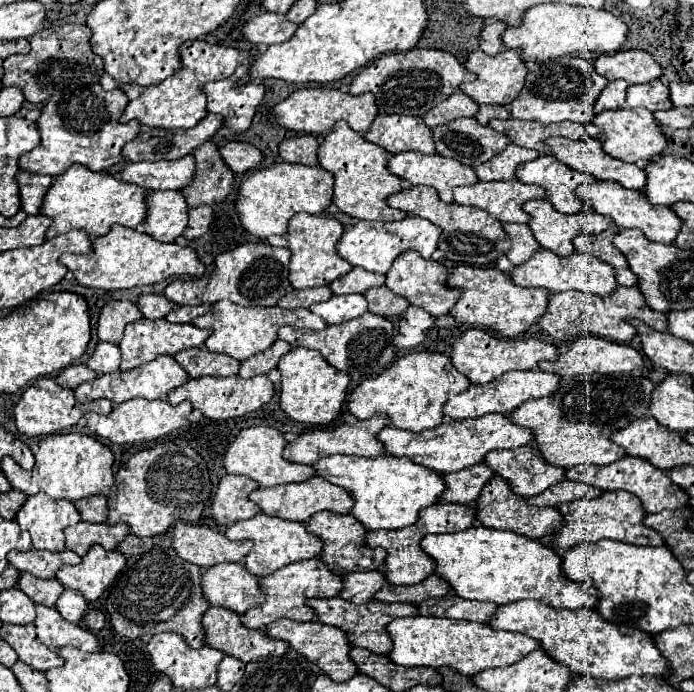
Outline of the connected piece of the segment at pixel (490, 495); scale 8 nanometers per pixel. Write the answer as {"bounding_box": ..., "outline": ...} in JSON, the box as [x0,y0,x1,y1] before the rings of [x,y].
{"bounding_box":[476,475,564,539],"outline":[[[494,475],[484,489],[480,491],[480,497],[476,501],[476,519],[480,521],[480,525],[488,527],[488,529],[502,529],[502,531],[514,531],[518,535],[524,535],[528,539],[540,539],[546,535],[552,535],[552,531],[558,531],[560,525],[564,523],[562,515],[552,509],[552,507],[530,507],[526,499],[522,499],[520,495],[512,495],[510,487],[506,481],[502,481],[498,475]]]}

